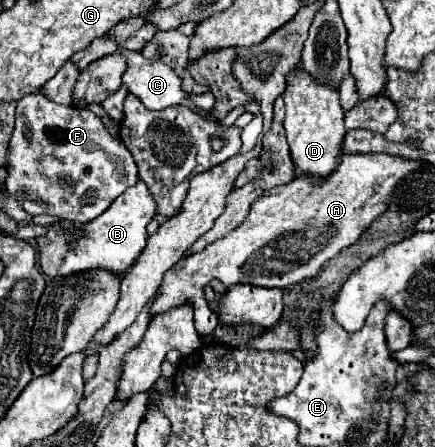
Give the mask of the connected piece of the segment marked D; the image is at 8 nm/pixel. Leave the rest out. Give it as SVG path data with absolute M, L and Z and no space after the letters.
M302 66L290 74L290 86L286 86L284 94L286 102L286 118L284 128L292 152L292 160L296 166L296 176L328 176L340 156L340 146L346 134L344 128L344 110L340 106L338 90L330 90L330 86L318 86Z

